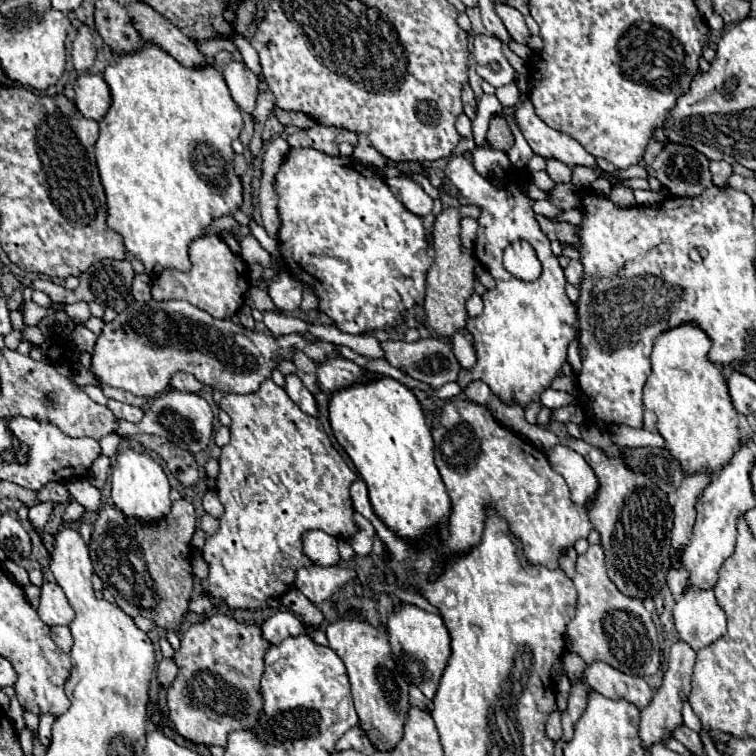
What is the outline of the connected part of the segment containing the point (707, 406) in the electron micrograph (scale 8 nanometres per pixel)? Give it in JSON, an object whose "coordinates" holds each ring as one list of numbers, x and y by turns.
{"coordinates":[[680,324,666,332,662,332,652,348,650,362,652,372,644,386,644,406,650,408,658,416,658,430,666,440,666,448,674,458,680,460,686,474,706,470,706,472,718,472,724,464,730,462,736,448,740,446,740,434,738,434,738,412,730,400,728,384,722,376,722,366,714,364,708,358,708,352,712,348,712,340,698,328,696,324]]}

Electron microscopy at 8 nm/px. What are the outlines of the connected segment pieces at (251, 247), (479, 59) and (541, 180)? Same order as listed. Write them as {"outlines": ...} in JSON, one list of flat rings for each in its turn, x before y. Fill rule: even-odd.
{"outlines":[[[238,224,232,234,234,234,234,238,240,242,240,246,242,246,242,258,244,258,248,264,258,262,258,264,262,264,262,266,270,266,270,262,272,262,270,254,258,244,258,240,254,238,254,234,250,232,248,226]],[[476,36,472,54,476,60,476,74,494,88,500,88,516,78,516,72,504,58,502,44,496,36]],[[546,171,532,173,531,180,538,188,544,191,549,191,555,186,555,183,551,180]]]}

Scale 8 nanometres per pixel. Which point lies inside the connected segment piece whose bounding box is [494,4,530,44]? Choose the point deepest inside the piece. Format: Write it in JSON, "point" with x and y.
{"point":[514,21]}

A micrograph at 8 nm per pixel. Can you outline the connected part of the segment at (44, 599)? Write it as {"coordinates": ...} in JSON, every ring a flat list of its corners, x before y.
{"coordinates":[[44,582,40,590,42,590,42,596,40,596,38,614,42,622,46,622,48,626,70,624,74,620,74,610,70,608,62,588,58,588,58,584,54,582]]}

